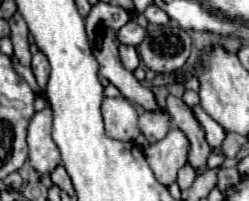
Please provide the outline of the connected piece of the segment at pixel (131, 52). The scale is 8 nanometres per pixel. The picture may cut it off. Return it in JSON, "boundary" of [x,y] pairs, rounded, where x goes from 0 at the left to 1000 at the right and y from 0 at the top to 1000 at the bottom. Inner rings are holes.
{"boundary":[[[490,224],[490,234],[482,234],[482,303],[490,303],[490,323],[498,323],[514,353],[538,353],[538,343],[562,323],[562,294],[554,294],[546,244],[522,234],[522,224]]]}

